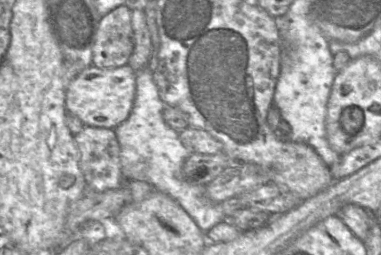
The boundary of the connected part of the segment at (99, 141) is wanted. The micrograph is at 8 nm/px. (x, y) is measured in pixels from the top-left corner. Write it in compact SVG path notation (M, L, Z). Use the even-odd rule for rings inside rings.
M85 126L74 139L87 187L102 192L117 189L124 184L120 146L114 129Z

